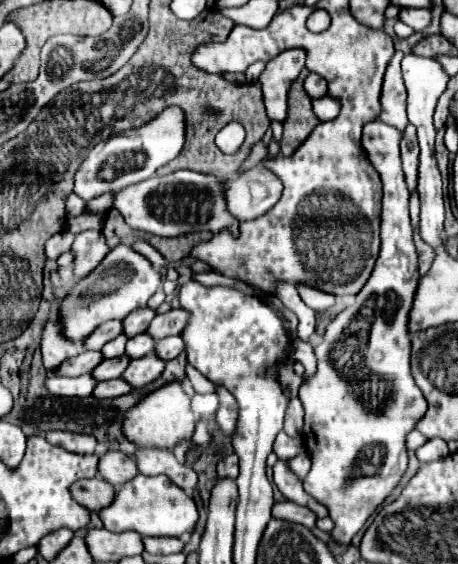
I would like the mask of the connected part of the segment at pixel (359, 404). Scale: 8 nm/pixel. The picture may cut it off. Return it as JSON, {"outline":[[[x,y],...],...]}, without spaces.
{"outline":[[[368,121],[362,127],[362,147],[368,153],[372,167],[378,171],[384,197],[382,197],[382,217],[380,217],[380,255],[372,269],[370,279],[356,295],[356,303],[344,309],[328,325],[328,335],[314,347],[318,359],[318,371],[308,383],[300,387],[300,401],[304,407],[304,443],[312,457],[312,469],[304,477],[304,491],[328,507],[334,529],[330,531],[336,545],[348,545],[352,537],[364,527],[366,519],[374,509],[390,495],[398,485],[402,473],[408,465],[408,455],[404,447],[404,437],[416,425],[416,419],[424,415],[428,403],[422,391],[416,387],[410,367],[410,333],[408,333],[408,311],[412,307],[412,293],[418,283],[418,253],[412,241],[412,225],[408,215],[410,193],[404,183],[404,173],[400,167],[400,131],[382,121]]]}

